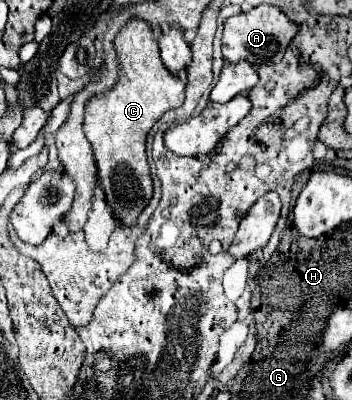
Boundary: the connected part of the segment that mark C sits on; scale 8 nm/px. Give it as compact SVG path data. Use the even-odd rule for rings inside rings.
M132 17L118 31L114 49L118 59L118 81L110 91L88 99L84 111L84 131L94 149L98 177L114 215L122 223L134 225L140 211L152 197L152 179L146 161L146 135L168 109L184 103L184 81L164 67L152 27L140 17Z

